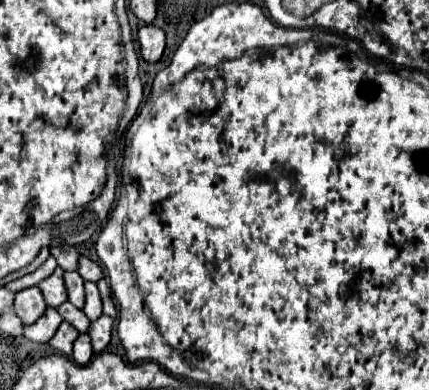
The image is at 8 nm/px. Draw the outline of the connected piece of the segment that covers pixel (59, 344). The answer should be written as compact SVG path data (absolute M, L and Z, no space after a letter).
M62 321L62 325L60 325L60 329L56 331L56 335L48 341L56 351L60 351L60 353L64 353L64 355L72 355L72 343L76 341L76 337L78 337L78 331L72 327L72 325L68 325L66 321Z

